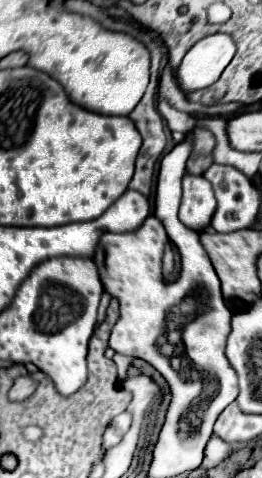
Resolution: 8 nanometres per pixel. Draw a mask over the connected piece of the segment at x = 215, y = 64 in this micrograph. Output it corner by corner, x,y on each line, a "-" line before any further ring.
213,34
199,40
181,62
179,88
187,94
211,86
233,60
235,50
235,42
229,34

